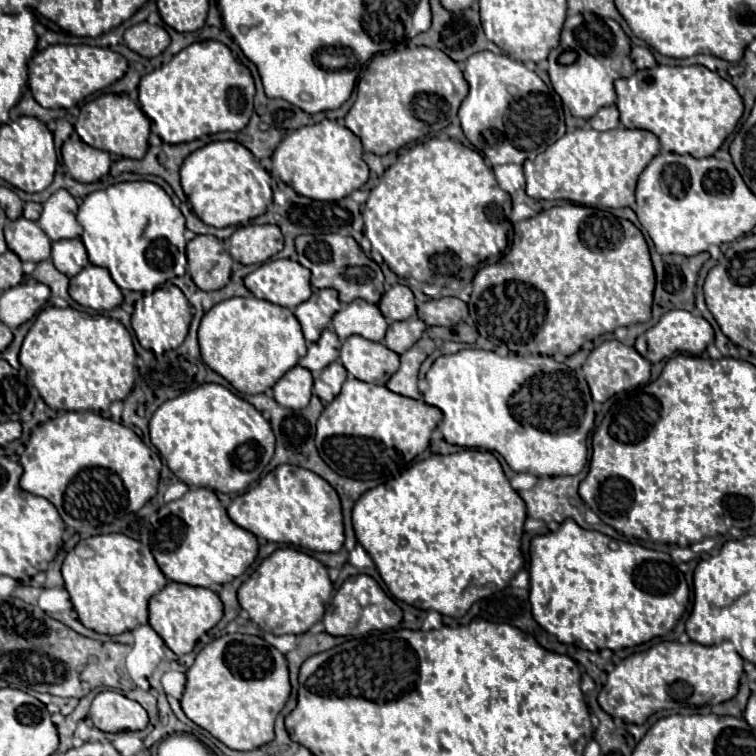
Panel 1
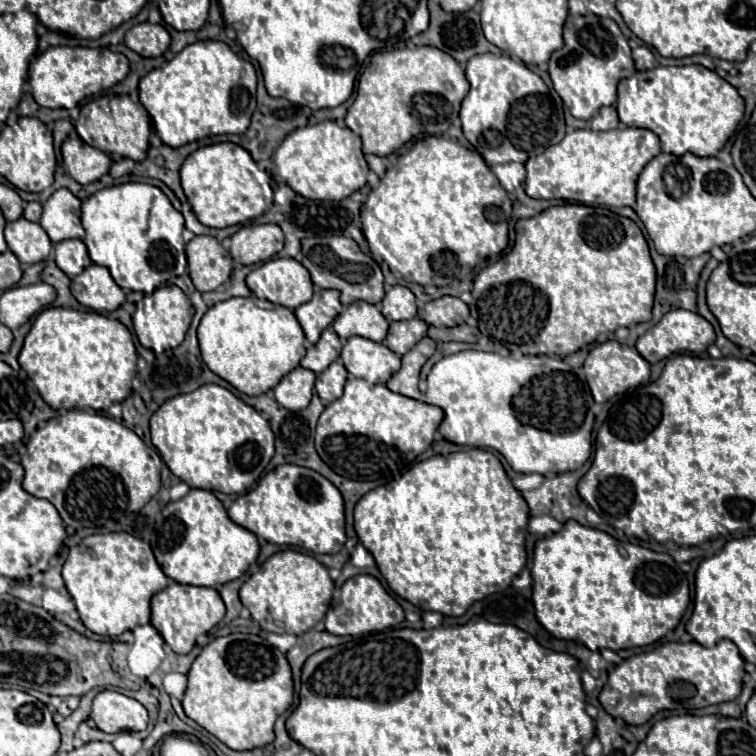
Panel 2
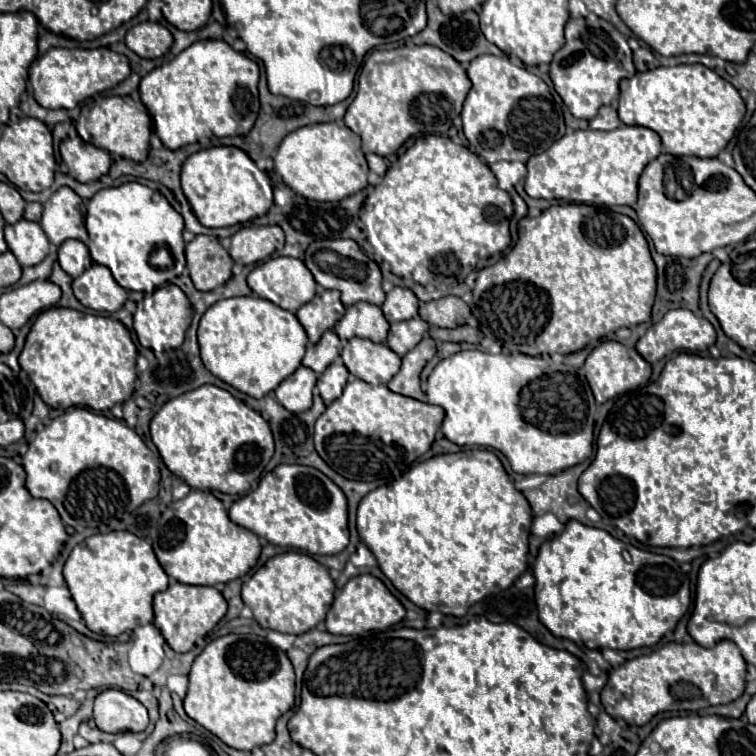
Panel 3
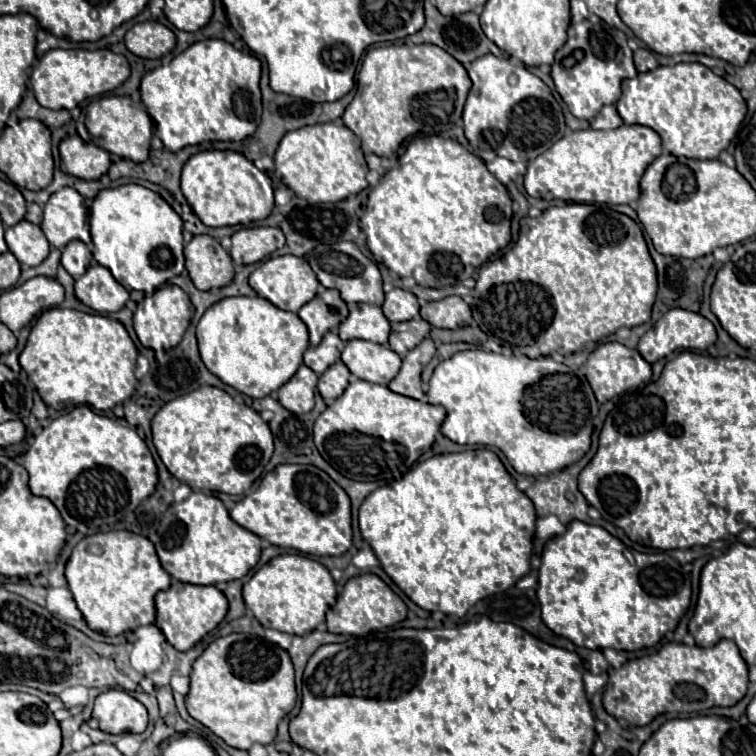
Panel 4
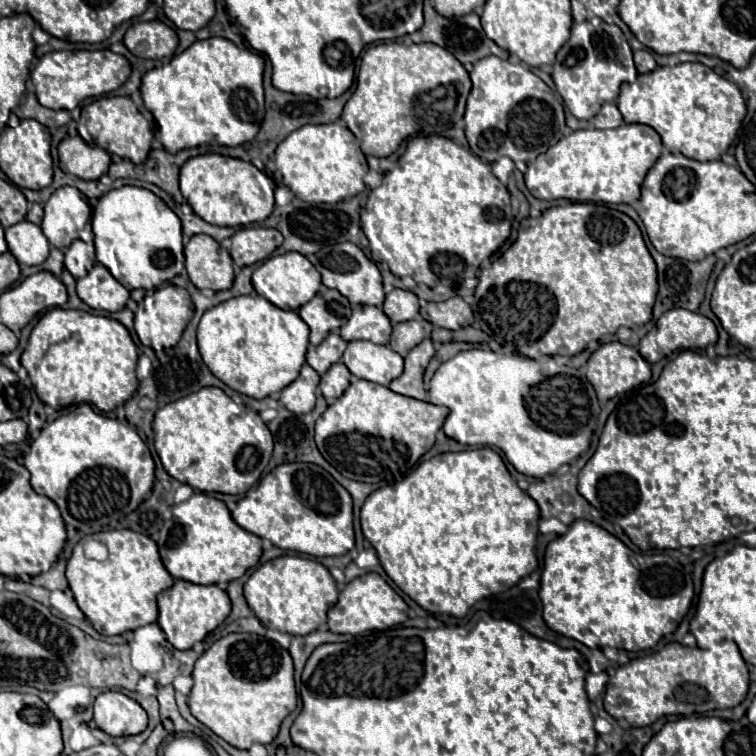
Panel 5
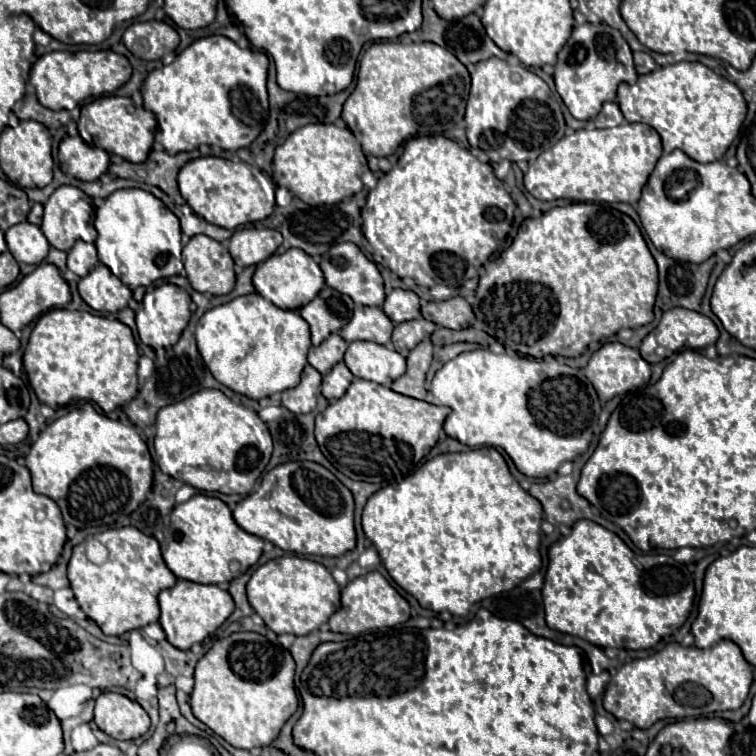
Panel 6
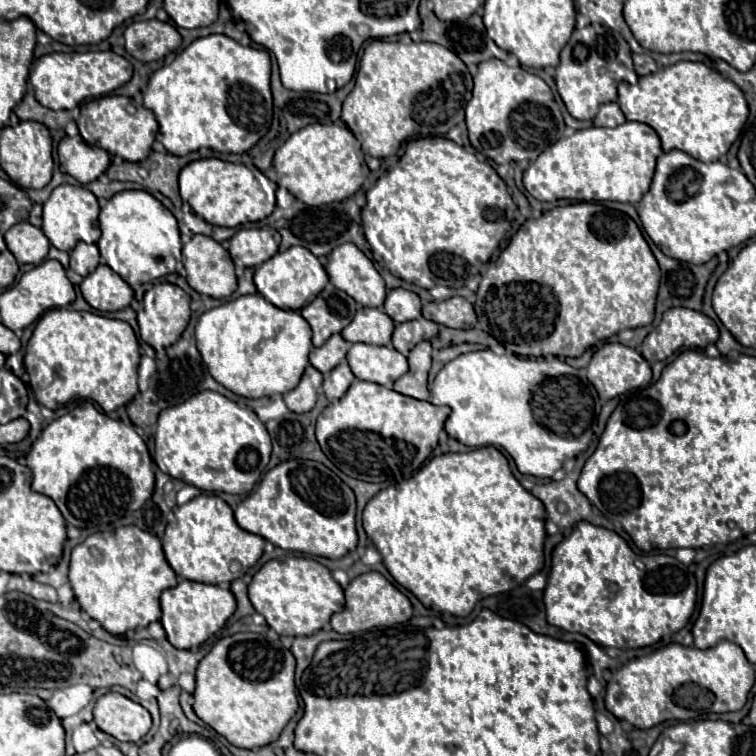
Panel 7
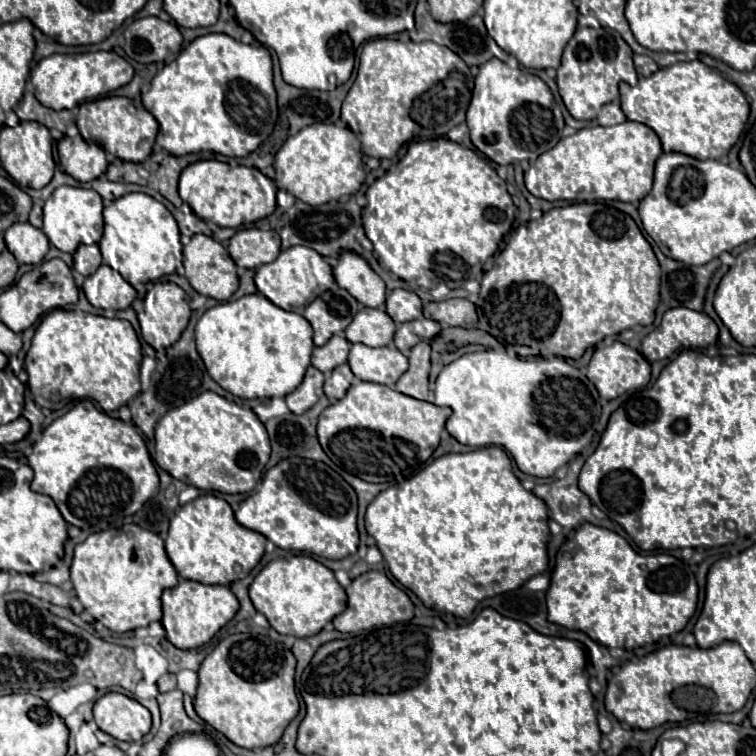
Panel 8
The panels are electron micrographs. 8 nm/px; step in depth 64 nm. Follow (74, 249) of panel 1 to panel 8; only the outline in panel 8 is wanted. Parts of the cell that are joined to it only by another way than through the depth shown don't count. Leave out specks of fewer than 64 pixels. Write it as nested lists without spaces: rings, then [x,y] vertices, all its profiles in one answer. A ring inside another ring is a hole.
[[[80,244],[78,250],[74,252],[74,264],[72,264],[72,268],[76,272],[80,272],[82,276],[94,274],[100,264],[102,264],[102,256],[100,256],[100,248],[96,244],[92,244],[92,246]]]

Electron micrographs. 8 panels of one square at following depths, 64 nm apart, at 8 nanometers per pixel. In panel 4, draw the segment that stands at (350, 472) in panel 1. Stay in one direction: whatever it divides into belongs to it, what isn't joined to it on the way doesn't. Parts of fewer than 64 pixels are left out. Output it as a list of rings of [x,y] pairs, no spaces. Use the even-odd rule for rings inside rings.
[[[354,378],[344,394],[328,406],[314,424],[314,444],[320,456],[342,476],[360,482],[400,480],[412,464],[430,450],[446,418],[442,406],[426,404],[392,392],[388,386]]]

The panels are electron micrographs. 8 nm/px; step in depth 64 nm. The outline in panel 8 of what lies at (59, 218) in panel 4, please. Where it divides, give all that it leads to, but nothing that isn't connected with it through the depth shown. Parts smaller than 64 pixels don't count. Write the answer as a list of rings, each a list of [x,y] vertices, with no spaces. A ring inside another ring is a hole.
[[[60,186],[52,192],[52,196],[44,204],[44,226],[42,226],[42,206],[36,204],[30,212],[30,224],[42,228],[48,240],[62,252],[74,252],[78,244],[94,244],[102,238],[102,198],[94,190],[78,188],[78,186]]]

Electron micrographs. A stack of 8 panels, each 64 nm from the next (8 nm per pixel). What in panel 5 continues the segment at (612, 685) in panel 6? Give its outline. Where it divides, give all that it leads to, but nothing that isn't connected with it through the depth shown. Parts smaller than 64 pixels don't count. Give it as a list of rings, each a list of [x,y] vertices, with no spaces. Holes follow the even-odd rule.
[[[724,640],[708,650],[688,648],[684,644],[670,642],[660,652],[630,660],[628,664],[616,670],[616,674],[610,678],[606,686],[604,710],[614,718],[628,720],[632,726],[650,726],[654,720],[658,720],[660,716],[668,716],[668,714],[694,716],[694,714],[704,714],[714,708],[734,708],[746,698],[748,684],[750,684],[748,666],[742,660],[738,646],[734,642]]]

